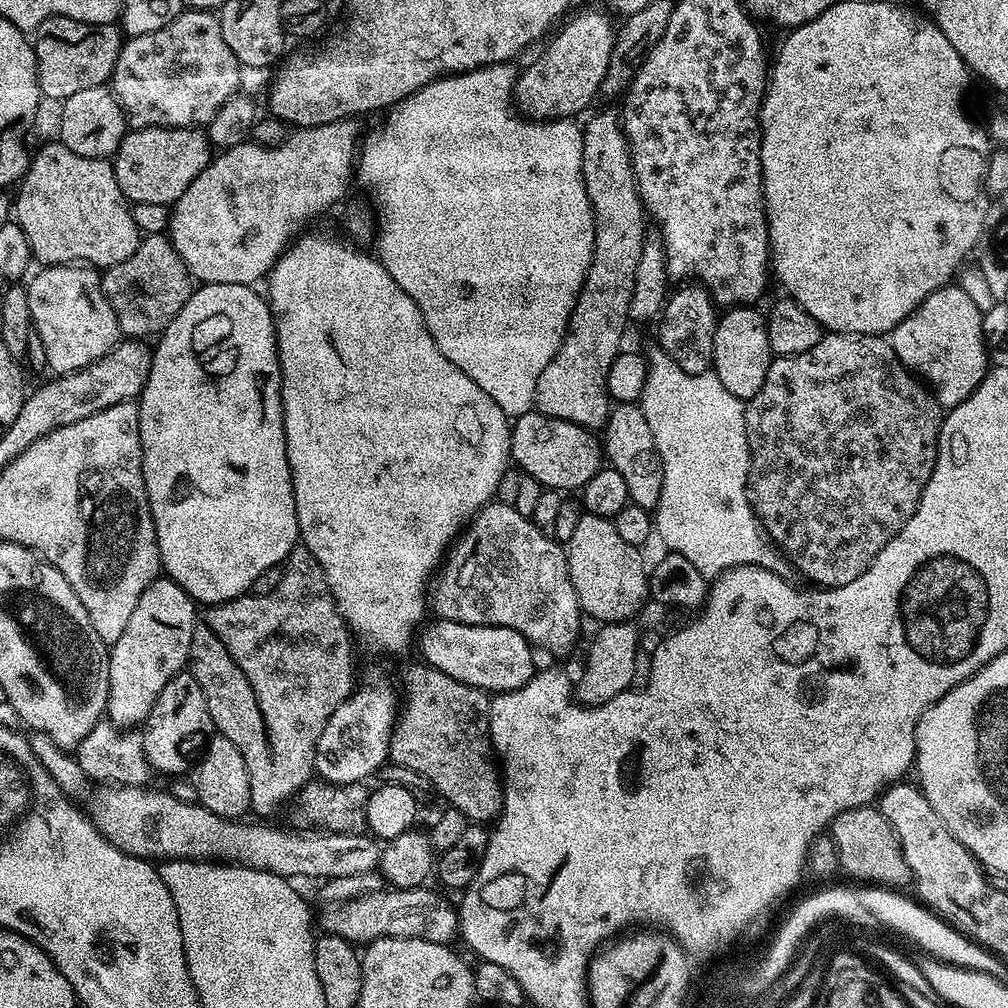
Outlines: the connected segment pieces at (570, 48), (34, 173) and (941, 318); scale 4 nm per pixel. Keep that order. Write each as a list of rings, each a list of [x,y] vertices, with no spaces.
[[[586,12],[582,16],[576,16],[548,45],[544,53],[525,70],[517,75],[514,80],[514,104],[521,108],[519,111],[525,117],[536,122],[550,120],[563,120],[565,118],[579,117],[579,112],[591,102],[597,99],[602,78],[606,78],[606,66],[610,62],[610,50],[614,39],[613,25],[608,25],[606,17],[598,12]]]
[[[62,142],[55,143],[34,152],[19,183],[20,194],[14,198],[14,220],[26,234],[33,257],[44,266],[83,262],[104,270],[129,260],[140,247],[142,233],[134,222],[129,201],[124,199],[118,186],[115,167],[107,159],[86,158],[82,154],[74,154],[74,150]]]
[[[945,286],[927,296],[916,311],[892,329],[890,343],[905,368],[927,381],[944,410],[966,402],[984,381],[990,367],[989,349],[982,334],[981,310],[959,286]]]

